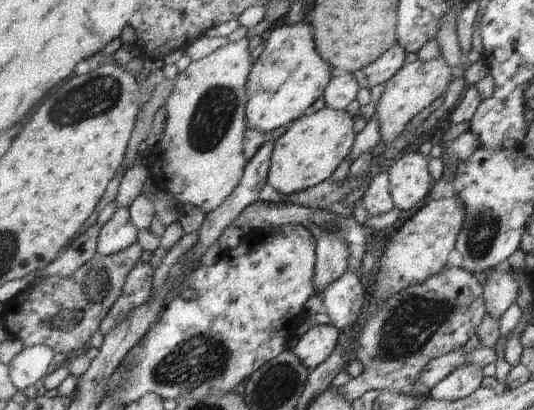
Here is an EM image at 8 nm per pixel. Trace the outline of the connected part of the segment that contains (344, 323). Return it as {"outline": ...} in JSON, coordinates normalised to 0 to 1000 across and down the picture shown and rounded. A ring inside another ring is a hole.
{"outline":[[[652,654],[633,685],[609,705],[601,727],[618,776],[616,790],[640,810],[655,805],[684,756],[687,715],[691,710],[676,693],[670,663]]]}

